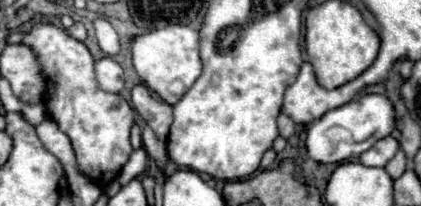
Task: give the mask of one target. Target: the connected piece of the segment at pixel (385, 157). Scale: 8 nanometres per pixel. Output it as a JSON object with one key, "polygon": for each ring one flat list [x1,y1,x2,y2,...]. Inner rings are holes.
{"polygon":[[388,135,388,137,376,141,368,151,364,151,360,155,360,163,372,165,372,167,384,167,396,155,398,149,400,149,400,143,392,135]]}

